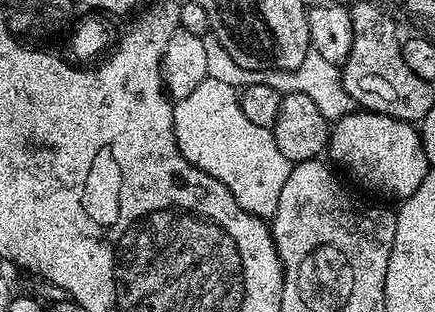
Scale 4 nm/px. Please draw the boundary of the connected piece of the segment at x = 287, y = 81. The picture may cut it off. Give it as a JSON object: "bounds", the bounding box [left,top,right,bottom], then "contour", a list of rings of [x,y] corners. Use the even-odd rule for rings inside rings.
{"bounds":[203,33,355,122],"contour":[[[208,33],[203,37],[205,55],[208,60],[207,77],[211,77],[222,82],[227,86],[233,86],[236,90],[242,90],[249,85],[267,85],[272,86],[283,95],[289,93],[301,93],[312,99],[317,105],[317,110],[321,111],[322,116],[329,122],[339,120],[348,113],[354,111],[355,103],[350,94],[343,88],[343,77],[340,67],[329,63],[316,52],[307,52],[305,61],[301,66],[293,71],[251,71],[245,67],[238,66],[233,58],[229,57],[217,41],[215,35]]]}

